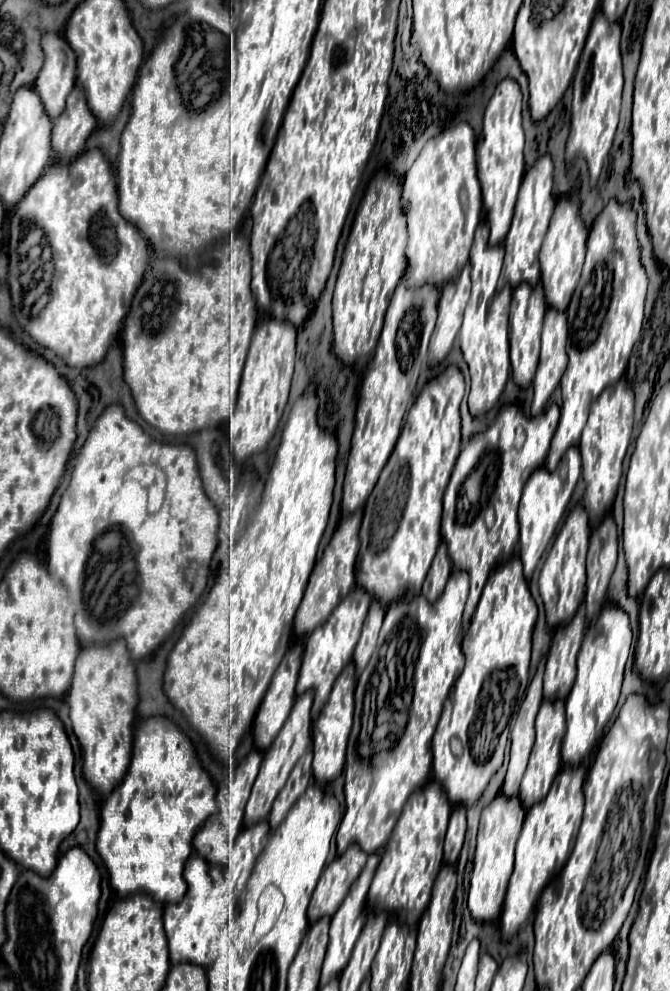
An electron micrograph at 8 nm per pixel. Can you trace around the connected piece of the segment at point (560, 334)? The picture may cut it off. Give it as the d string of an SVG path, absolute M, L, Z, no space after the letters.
M547 308L543 320L543 334L541 334L541 356L539 368L533 380L533 414L541 414L551 392L557 388L565 368L567 368L567 316L561 310Z

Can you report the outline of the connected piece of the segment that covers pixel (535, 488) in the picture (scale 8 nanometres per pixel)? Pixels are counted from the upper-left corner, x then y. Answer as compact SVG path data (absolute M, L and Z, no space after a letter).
M569 448L567 454L564 454L558 467L553 471L545 470L545 468L537 468L525 488L523 488L523 496L521 496L521 504L519 504L519 526L521 526L521 536L518 540L518 553L521 562L523 562L523 574L525 578L531 578L541 554L545 552L549 540L553 538L563 512L569 504L571 492L576 487L581 474L582 462L580 450L577 448Z

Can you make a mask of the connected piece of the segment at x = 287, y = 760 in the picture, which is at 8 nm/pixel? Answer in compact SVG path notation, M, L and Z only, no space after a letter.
M307 690L303 694L299 694L295 698L295 704L291 708L291 714L289 718L285 720L281 732L277 734L277 738L273 740L273 744L269 746L269 750L265 752L265 758L263 758L263 764L261 764L261 770L257 774L257 780L251 788L251 796L249 796L249 802L245 806L245 826L253 826L257 824L263 816L267 816L271 812L271 804L277 796L277 792L285 786L287 782L287 776L291 772L291 768L295 766L295 762L305 754L307 746L311 744L311 704L313 704L313 690Z

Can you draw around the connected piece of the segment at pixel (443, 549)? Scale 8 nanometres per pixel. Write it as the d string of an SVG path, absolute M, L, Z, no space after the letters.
M441 542L439 548L437 548L437 554L433 558L433 564L429 568L429 574L425 578L425 586L421 590L421 594L429 602L435 602L437 596L443 592L443 586L449 578L449 572L451 572L451 560L449 560L449 554L447 554L447 544Z

